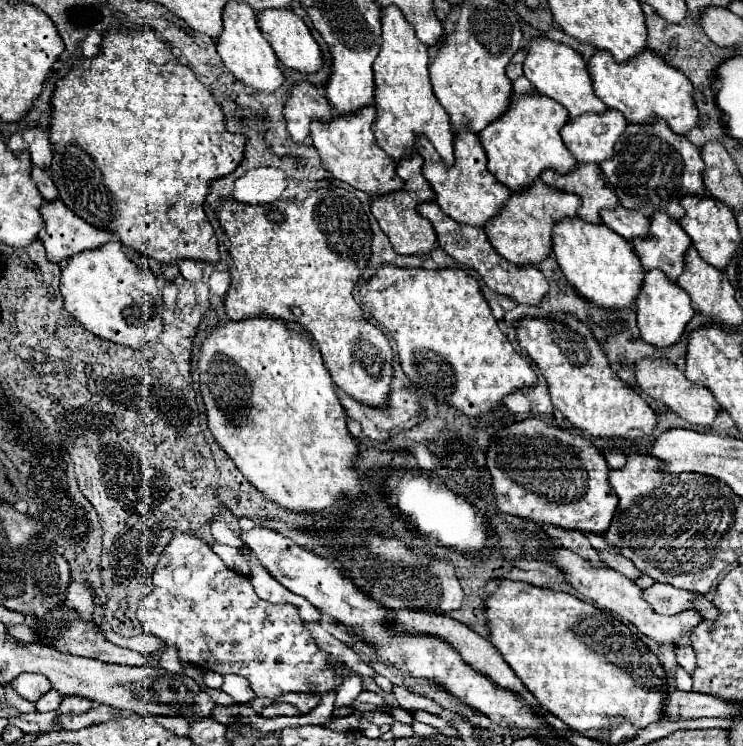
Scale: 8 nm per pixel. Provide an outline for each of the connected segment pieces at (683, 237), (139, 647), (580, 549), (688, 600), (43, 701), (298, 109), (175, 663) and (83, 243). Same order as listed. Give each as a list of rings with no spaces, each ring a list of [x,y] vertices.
[[[654,214],[654,218],[650,218],[648,234],[632,240],[644,270],[658,268],[670,280],[676,280],[682,274],[684,254],[690,244],[690,236],[678,222],[666,218],[666,214]]]
[[[98,626],[98,630],[112,642],[112,644],[118,644],[120,648],[128,648],[128,650],[134,650],[134,652],[144,652],[148,658],[154,656],[160,646],[162,646],[162,640],[154,634],[140,634],[136,638],[124,638],[120,634],[114,634],[112,630],[106,630],[102,626]]]
[[[542,526],[542,530],[550,536],[556,538],[560,544],[564,544],[564,548],[574,550],[576,554],[580,554],[582,558],[590,560],[592,564],[604,564],[598,556],[598,552],[590,546],[590,542],[586,540],[586,536],[578,530],[558,530],[558,526]]]
[[[652,584],[650,588],[642,590],[642,598],[650,604],[656,614],[674,616],[682,610],[698,610],[702,618],[716,618],[718,610],[706,598],[694,596],[688,590],[678,590],[670,584]]]
[[[50,690],[36,702],[36,710],[38,712],[56,712],[60,706],[60,700],[62,700],[62,696],[56,690]]]
[[[310,82],[294,84],[290,96],[286,98],[284,118],[294,142],[306,142],[310,136],[310,122],[312,120],[328,122],[332,114],[334,112],[328,98],[320,92],[318,86]]]
[[[166,647],[163,655],[159,658],[159,666],[170,671],[180,673],[182,664],[177,658],[178,651],[175,647]]]
[[[54,200],[54,202],[44,202],[40,208],[40,214],[44,218],[44,228],[40,230],[40,240],[46,246],[46,254],[52,262],[64,264],[70,256],[84,252],[84,250],[92,250],[98,246],[104,246],[106,242],[110,242],[114,238],[112,232],[106,230],[98,230],[92,224],[84,222],[82,218],[78,218],[70,208],[66,208],[62,204],[62,200]]]

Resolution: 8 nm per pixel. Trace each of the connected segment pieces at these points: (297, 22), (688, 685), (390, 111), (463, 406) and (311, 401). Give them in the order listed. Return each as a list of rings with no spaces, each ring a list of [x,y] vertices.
[[[262,10],[262,12],[256,14],[256,22],[258,22],[258,28],[260,28],[262,36],[270,42],[278,60],[286,68],[292,68],[292,70],[298,70],[298,72],[316,72],[316,70],[320,70],[320,66],[322,66],[320,48],[318,48],[316,40],[312,38],[304,20],[298,18],[292,10]]]
[[[682,666],[676,668],[674,680],[676,680],[676,690],[692,690],[692,678],[690,678],[690,674]]]
[[[390,4],[382,8],[382,48],[374,62],[374,102],[376,102],[376,120],[374,136],[388,156],[396,162],[404,156],[406,150],[414,148],[416,134],[424,134],[446,164],[454,162],[452,150],[452,128],[446,110],[436,102],[428,76],[428,50],[418,42],[414,28],[406,22],[398,6]]]
[[[382,266],[360,286],[360,300],[378,324],[396,340],[400,364],[412,386],[418,392],[434,396],[438,402],[446,402],[468,416],[482,416],[500,404],[506,394],[536,386],[536,372],[526,358],[516,354],[506,334],[498,328],[484,296],[480,294],[478,282],[460,268],[424,270]]]
[[[250,318],[250,320],[240,320],[240,322],[224,320],[202,342],[200,358],[198,358],[198,370],[200,370],[200,390],[202,390],[202,398],[204,398],[206,412],[208,412],[210,432],[214,434],[216,442],[224,448],[224,452],[234,460],[238,470],[266,498],[278,502],[284,510],[294,510],[294,512],[320,512],[324,508],[332,508],[336,504],[336,500],[340,500],[342,496],[362,498],[358,474],[354,470],[354,460],[356,460],[356,454],[358,454],[358,446],[356,446],[356,442],[352,440],[352,436],[346,428],[346,414],[344,414],[344,408],[340,406],[334,382],[328,374],[328,368],[324,366],[324,362],[320,358],[320,350],[316,346],[314,338],[300,324],[284,322],[284,320],[278,320],[278,318]]]

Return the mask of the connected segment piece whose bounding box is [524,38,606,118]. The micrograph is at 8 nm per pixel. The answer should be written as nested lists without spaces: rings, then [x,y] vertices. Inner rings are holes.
[[[532,38],[528,42],[526,50],[528,50],[528,56],[524,60],[524,76],[532,82],[532,86],[540,94],[560,102],[568,110],[570,118],[576,118],[584,112],[602,114],[602,110],[606,110],[604,102],[600,98],[596,98],[596,94],[592,90],[592,78],[588,74],[586,62],[574,48],[570,48],[562,42],[548,40],[548,38]]]

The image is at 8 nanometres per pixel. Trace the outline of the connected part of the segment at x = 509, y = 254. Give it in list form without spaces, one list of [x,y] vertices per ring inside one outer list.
[[[542,180],[534,182],[530,190],[522,190],[512,194],[504,206],[500,208],[498,216],[486,222],[484,232],[490,238],[490,244],[502,254],[506,260],[514,264],[538,264],[552,252],[552,228],[562,218],[576,216],[580,206],[580,198],[576,194],[556,192],[552,186],[546,186]]]

